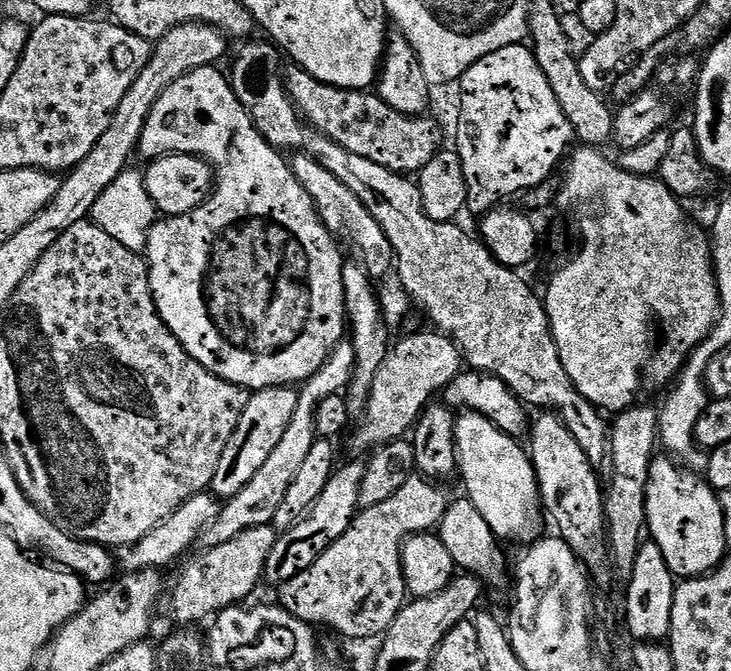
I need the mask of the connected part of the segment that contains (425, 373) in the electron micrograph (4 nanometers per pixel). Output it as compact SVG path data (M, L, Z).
M439 330L424 331L408 334L412 336L397 344L395 341L388 357L376 372L368 408L359 421L360 429L352 436L352 448L356 451L353 453L368 454L382 444L407 437L415 429L416 421L430 401L439 397L453 378L460 375L462 353L455 340Z

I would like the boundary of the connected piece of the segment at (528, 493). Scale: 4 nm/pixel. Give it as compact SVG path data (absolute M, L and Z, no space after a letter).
M465 411L456 416L456 466L458 476L464 479L466 498L486 518L490 530L494 530L496 539L501 542L517 540L523 546L531 545L541 539L546 528L546 516L540 503L540 487L536 481L536 471L532 465L532 457L520 445L521 441L515 436L508 436L490 418L486 418L477 412Z

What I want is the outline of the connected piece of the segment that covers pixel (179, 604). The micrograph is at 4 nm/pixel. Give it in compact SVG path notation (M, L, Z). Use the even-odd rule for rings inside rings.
M271 524L242 530L238 538L230 538L222 546L204 548L201 556L193 555L188 565L176 576L176 585L171 585L172 616L180 626L196 626L211 621L217 614L245 603L244 600L264 580L266 558L274 550L277 531Z

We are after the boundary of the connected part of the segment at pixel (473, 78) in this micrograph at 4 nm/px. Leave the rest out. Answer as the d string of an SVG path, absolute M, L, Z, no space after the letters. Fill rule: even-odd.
M527 43L506 46L502 50L494 50L494 54L486 54L486 58L470 66L470 70L460 77L458 88L464 93L460 96L460 121L456 124L454 151L459 154L465 171L467 211L480 218L485 212L503 205L507 196L519 197L527 189L549 183L553 179L552 171L556 167L559 169L569 155L574 133L570 118L562 114L562 106L558 98L554 98L554 90L550 90L550 82L546 82L546 74L542 74L542 66L538 66L536 55Z

